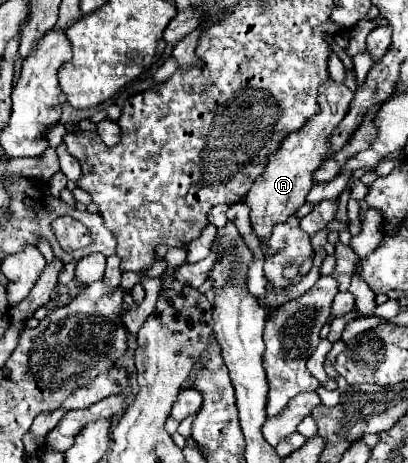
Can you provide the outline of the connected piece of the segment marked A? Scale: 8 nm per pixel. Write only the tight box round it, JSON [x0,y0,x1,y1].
[246,80,354,250]

